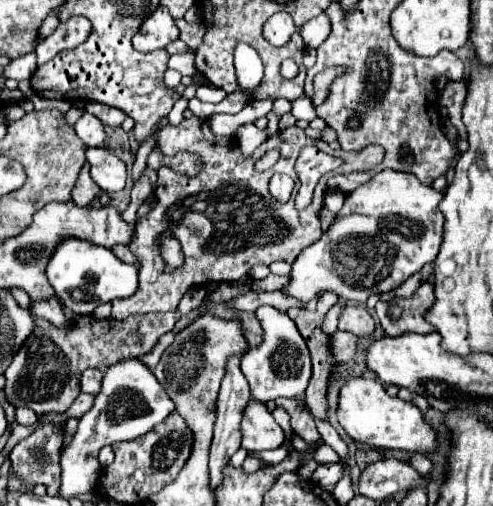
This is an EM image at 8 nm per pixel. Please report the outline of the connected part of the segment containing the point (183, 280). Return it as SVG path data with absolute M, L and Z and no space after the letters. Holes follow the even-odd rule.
M191 117L191 119L185 119L181 125L177 127L163 127L159 131L159 149L161 153L165 155L177 155L181 151L189 151L189 153L195 153L201 157L203 165L201 165L201 171L199 175L195 177L187 177L187 175L181 175L181 173L171 173L171 169L167 167L161 167L157 171L157 183L155 183L155 205L153 209L137 221L135 225L135 233L133 233L133 241L129 245L131 253L141 261L141 269L139 269L139 287L133 295L125 297L125 299L115 299L113 301L113 315L115 319L123 319L123 317L129 317L129 315L137 315L137 313L157 313L157 311L175 311L181 297L187 293L187 289L191 287L203 287L205 283L209 281L215 281L215 283L223 283L223 281L237 281L241 277L245 277L249 273L249 269L255 265L255 263L263 263L263 265L271 265L273 261L285 261L285 263L293 263L297 259L297 255L313 245L319 237L321 237L321 221L319 221L319 209L323 207L323 197L325 197L325 183L327 181L319 181L315 193L313 193L313 201L309 207L305 207L303 211L297 211L295 209L295 195L297 195L297 187L291 195L291 199L285 203L285 205L279 205L275 203L275 199L271 197L269 193L269 179L273 173L287 173L291 175L295 181L297 181L297 175L295 175L295 159L299 155L299 151L305 147L305 145L313 145L315 141L305 137L303 129L299 129L297 125L289 127L289 129L283 129L283 133L279 131L276 136L267 139L259 151L245 159L241 155L241 149L237 145L237 141L233 137L229 139L217 139L211 131L209 131L209 125L197 117ZM272 149L279 149L281 157L277 161L277 165L269 171L257 171L255 169L255 161L259 157L263 157L267 151ZM163 231L171 231L183 245L183 253L185 253L185 265L181 269L177 269L175 273L165 273L165 263L163 259L159 257L159 249L155 245L155 239L159 233Z

